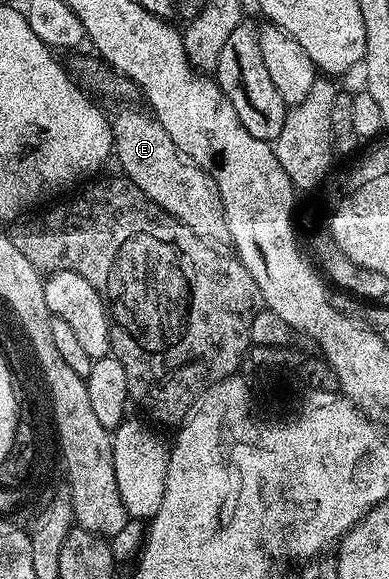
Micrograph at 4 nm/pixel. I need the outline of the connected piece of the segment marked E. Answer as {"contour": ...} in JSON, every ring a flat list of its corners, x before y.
{"contour":[[120,108,116,113,111,113,112,147,114,160,120,163,119,171,131,184,138,186,146,198,190,226,198,235,212,242,227,241,228,223,218,186,193,160,180,153,178,146,174,146,174,138,166,134,155,116,144,112]]}

